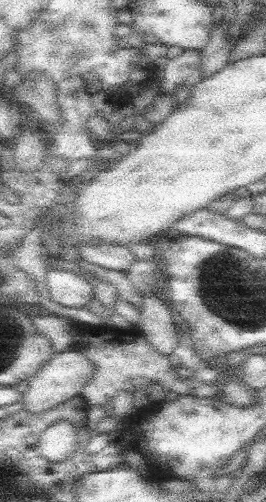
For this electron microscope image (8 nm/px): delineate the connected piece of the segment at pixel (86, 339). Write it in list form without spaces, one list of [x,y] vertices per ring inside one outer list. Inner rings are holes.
[[[78,324],[80,325],[79,337],[73,348],[87,357],[95,367],[95,374],[91,376],[91,380],[81,393],[91,406],[106,407],[107,403],[113,401],[120,391],[134,392],[141,387],[149,389],[149,385],[153,383],[161,384],[165,391],[174,391],[179,395],[208,398],[220,394],[215,393],[215,391],[221,391],[221,387],[215,387],[216,383],[205,383],[203,380],[191,376],[179,377],[177,368],[170,364],[168,356],[156,351],[148,343],[147,336],[139,334],[133,329],[123,330],[111,326],[92,327],[88,324]]]

